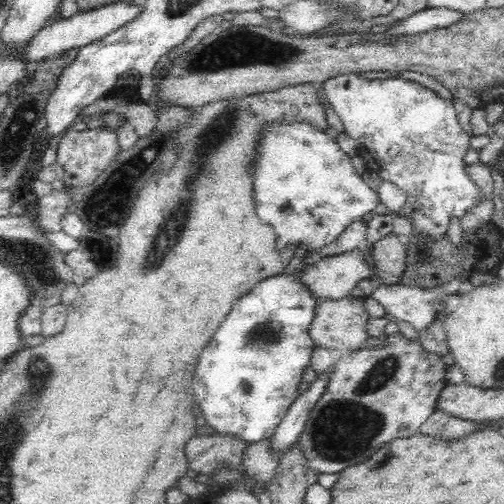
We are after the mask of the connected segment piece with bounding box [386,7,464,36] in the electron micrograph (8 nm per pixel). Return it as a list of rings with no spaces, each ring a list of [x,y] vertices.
[[[448,7],[426,8],[388,26],[386,32],[400,36],[400,34],[416,34],[446,28],[455,25],[463,16],[459,10],[450,10]]]

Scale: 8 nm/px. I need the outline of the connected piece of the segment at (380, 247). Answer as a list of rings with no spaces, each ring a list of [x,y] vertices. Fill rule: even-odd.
[[[396,233],[387,234],[384,238],[378,240],[373,244],[373,259],[375,268],[377,269],[377,275],[386,286],[395,285],[400,283],[401,276],[406,272],[406,243]]]

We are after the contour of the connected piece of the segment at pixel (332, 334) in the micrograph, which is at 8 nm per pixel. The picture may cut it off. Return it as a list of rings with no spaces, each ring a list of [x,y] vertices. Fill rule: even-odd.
[[[346,295],[340,300],[319,300],[315,308],[314,318],[309,328],[309,335],[312,337],[316,347],[348,352],[365,347],[365,340],[369,337],[366,323],[370,317],[368,317],[368,312],[364,309],[362,298]]]

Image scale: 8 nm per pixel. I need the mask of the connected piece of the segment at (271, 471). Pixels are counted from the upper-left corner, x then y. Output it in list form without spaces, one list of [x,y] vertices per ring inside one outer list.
[[[269,439],[249,443],[245,452],[244,473],[258,484],[265,485],[274,478],[279,460],[270,451]]]

